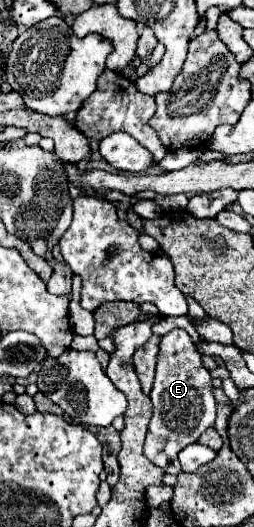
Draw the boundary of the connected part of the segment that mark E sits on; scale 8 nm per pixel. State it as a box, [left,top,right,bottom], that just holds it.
[145,328,217,474]

